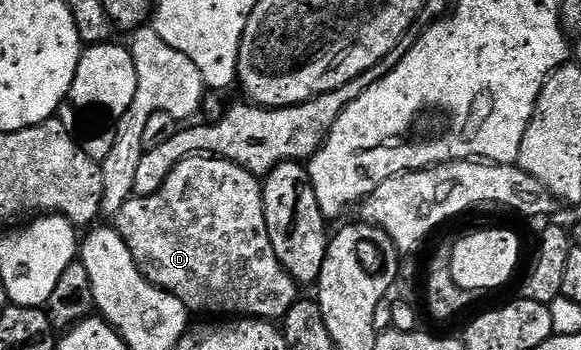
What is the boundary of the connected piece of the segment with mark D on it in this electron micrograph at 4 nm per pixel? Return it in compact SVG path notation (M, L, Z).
M189 153L181 158L185 159L179 160L170 169L169 176L162 181L158 191L153 191L150 195L134 194L116 213L115 229L123 237L127 249L131 249L131 255L135 257L137 267L145 274L149 283L153 283L159 289L179 297L179 301L183 301L183 305L190 313L202 311L205 315L225 315L221 317L244 317L266 321L284 320L285 314L297 304L299 284L297 280L287 274L283 265L275 257L275 249L271 245L271 237L267 233L267 217L263 213L262 180L258 176L252 175L246 167L240 167L238 163L232 163L231 160L216 155Z

